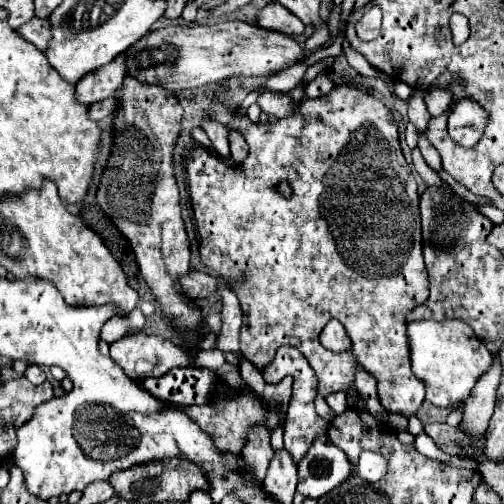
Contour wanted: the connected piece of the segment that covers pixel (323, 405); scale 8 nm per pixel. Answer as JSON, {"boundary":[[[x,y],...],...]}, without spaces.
{"boundary":[[[318,397],[318,399],[316,399],[316,413],[318,413],[326,423],[330,423],[330,421],[336,417],[336,413],[328,407],[328,403],[324,401],[324,397]]]}

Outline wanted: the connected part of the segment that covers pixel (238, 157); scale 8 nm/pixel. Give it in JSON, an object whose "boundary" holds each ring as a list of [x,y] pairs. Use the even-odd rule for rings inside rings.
{"boundary":[[[232,129],[230,131],[230,157],[236,161],[236,163],[242,163],[248,155],[248,145],[246,145],[246,139],[242,137],[240,131]]]}

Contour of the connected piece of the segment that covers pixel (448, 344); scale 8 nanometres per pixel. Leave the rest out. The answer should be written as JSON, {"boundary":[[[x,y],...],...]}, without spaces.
{"boundary":[[[460,319],[412,321],[408,323],[406,337],[412,353],[412,373],[424,383],[426,401],[436,407],[456,407],[460,401],[468,399],[480,375],[492,363],[492,353],[474,335],[472,327]]]}

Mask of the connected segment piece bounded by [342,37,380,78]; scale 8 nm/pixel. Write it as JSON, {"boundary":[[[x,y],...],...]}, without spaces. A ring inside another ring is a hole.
{"boundary":[[[343,37],[342,49],[349,65],[355,69],[358,74],[370,78],[380,76],[380,72],[376,68],[372,67],[360,53],[354,51],[354,49],[350,47],[346,37]]]}

